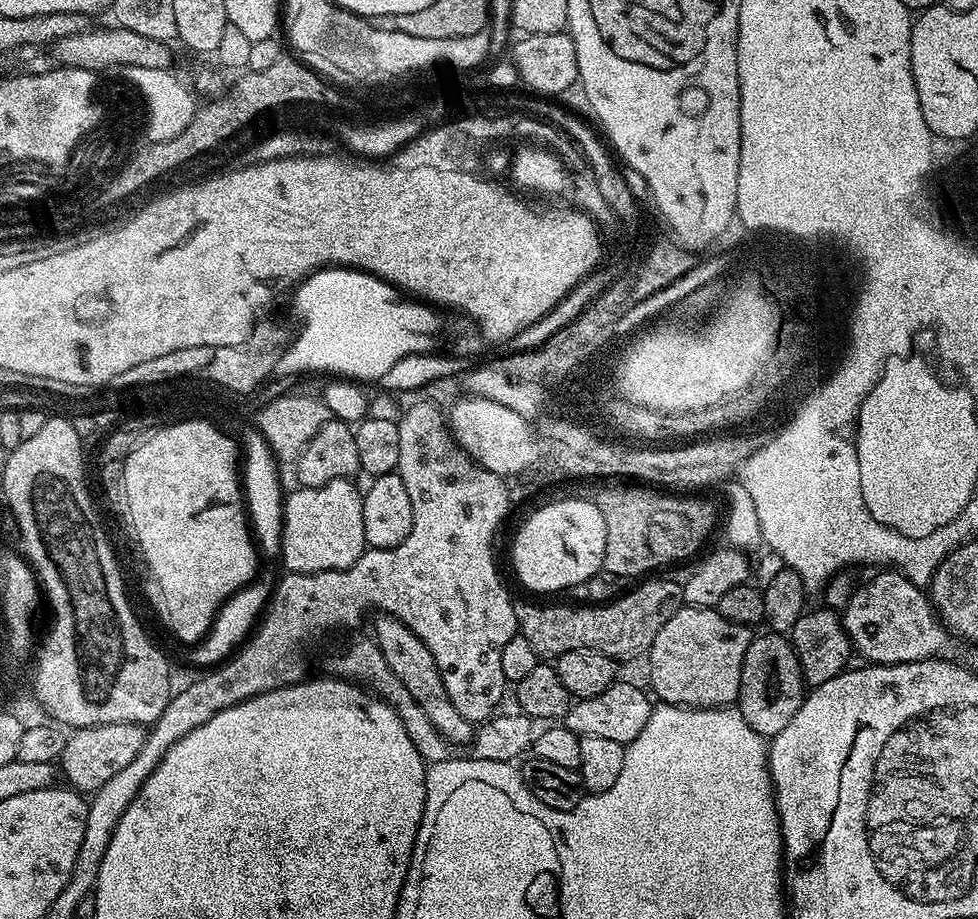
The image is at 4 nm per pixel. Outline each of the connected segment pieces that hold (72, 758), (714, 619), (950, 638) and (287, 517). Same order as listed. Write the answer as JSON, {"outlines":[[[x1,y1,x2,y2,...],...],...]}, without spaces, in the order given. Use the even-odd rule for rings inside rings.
{"outlines":[[[118,722,78,728,71,735,64,741,64,749,58,761,59,771,75,791,91,794,110,782,110,778,114,778,114,774,118,774,122,766,127,766,133,760,134,754,138,754,138,750,144,745,146,732,139,724]],[[681,606,648,648,648,680,655,699,686,708,727,708,740,698,742,662,754,639,749,625,735,624,711,608]],[[880,570,873,580,857,587,842,609,844,629,853,649,873,664,905,664,919,660,956,660,957,637,944,626,921,585,895,570]],[[351,479,335,480,334,482,326,482,326,486,314,486,313,488,293,487,293,492,288,492,283,497,283,528,281,530,281,546,279,559,284,559,285,569,288,572,325,572,326,570,342,570,354,566,354,562,358,562,358,558,364,551,366,545,364,542,364,531,362,530,362,502,364,501,361,489,352,485]]]}

